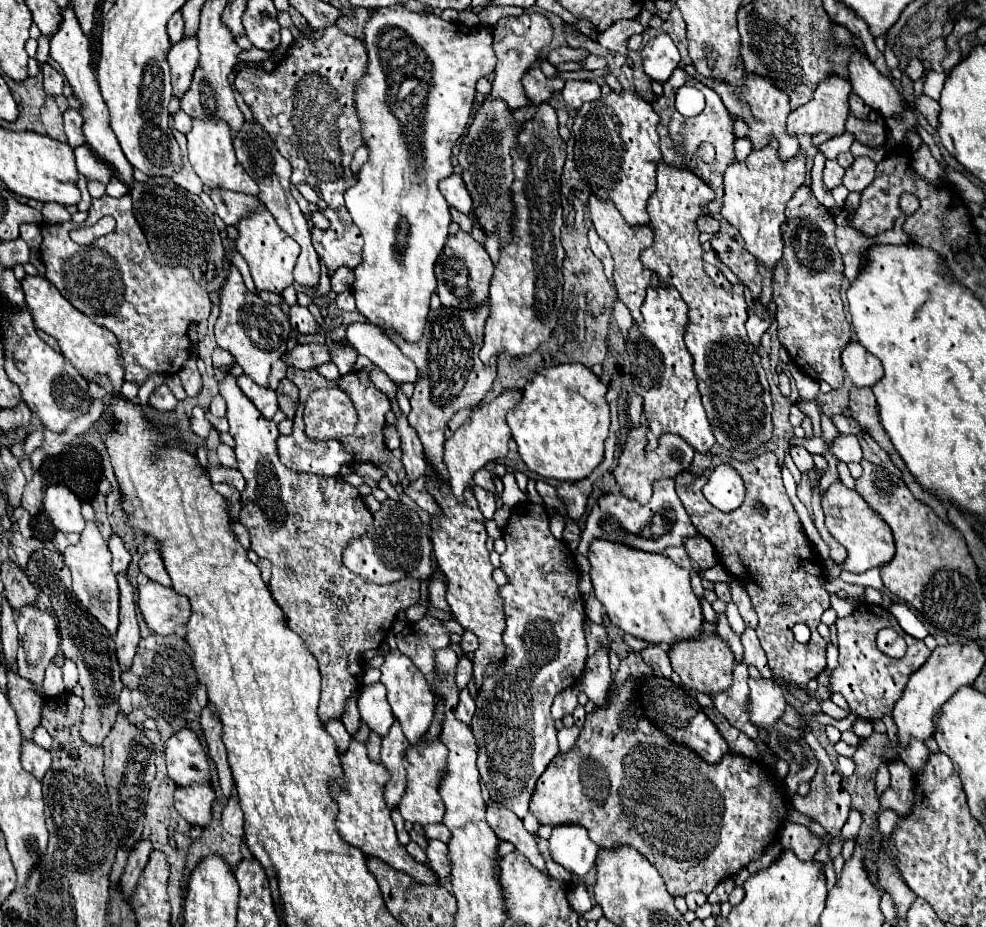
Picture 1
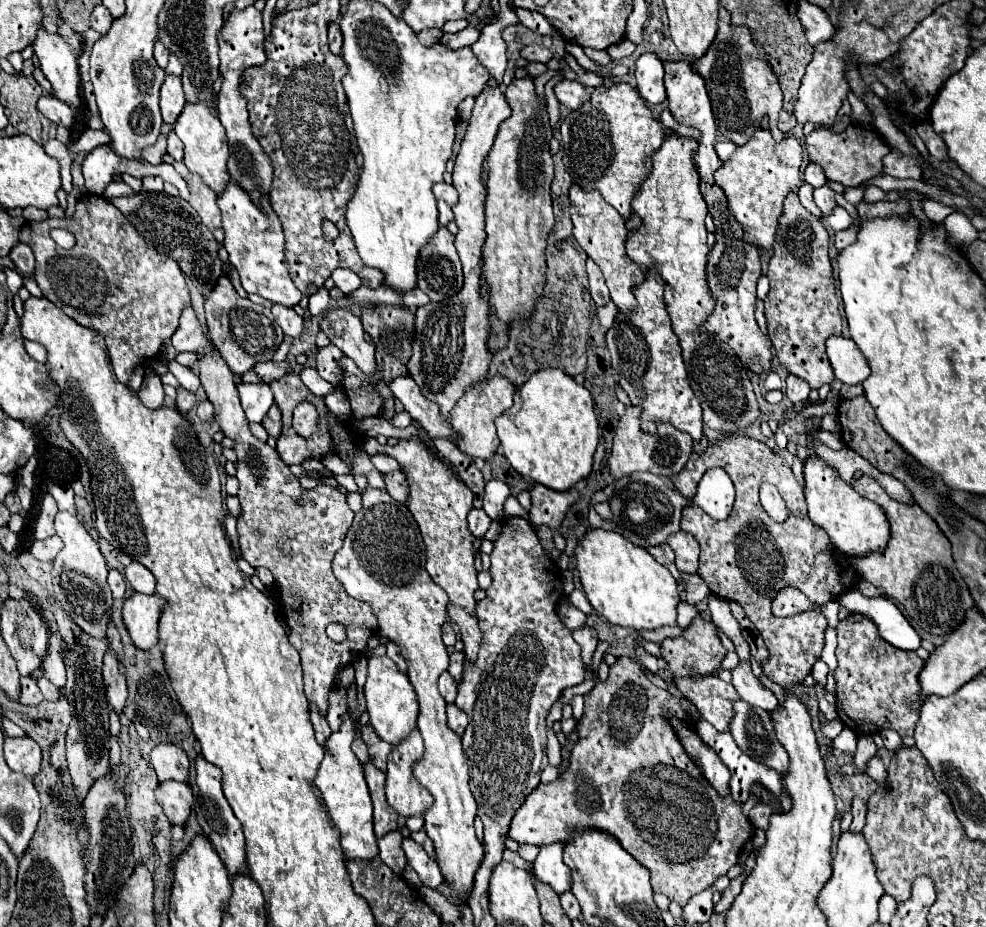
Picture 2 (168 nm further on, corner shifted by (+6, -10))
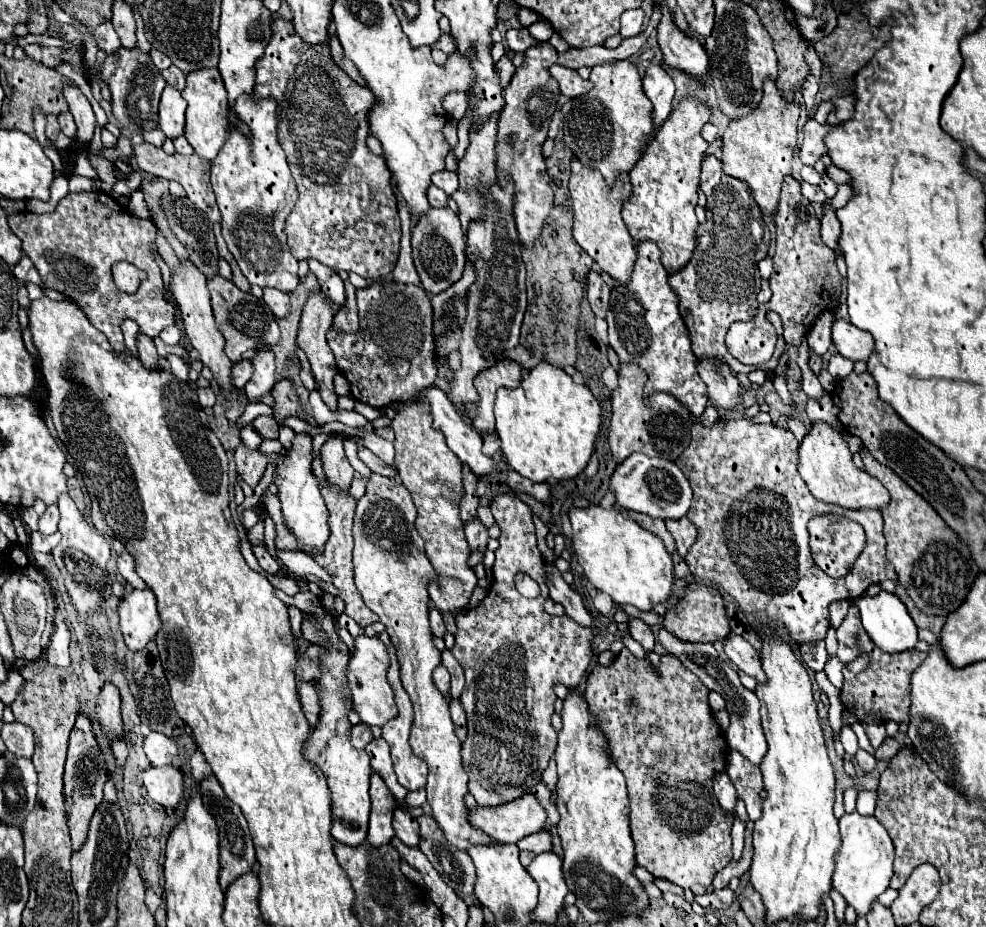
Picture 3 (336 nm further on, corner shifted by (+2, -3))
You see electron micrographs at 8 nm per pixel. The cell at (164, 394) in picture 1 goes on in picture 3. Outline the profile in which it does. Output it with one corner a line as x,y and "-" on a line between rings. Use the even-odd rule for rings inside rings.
138,335
138,353
140,353
140,361
142,361
142,365
148,369
148,371
158,371
160,369
160,357
158,357
158,353
156,353
156,347
154,347
154,343
152,343
152,339
150,337
146,337
146,335

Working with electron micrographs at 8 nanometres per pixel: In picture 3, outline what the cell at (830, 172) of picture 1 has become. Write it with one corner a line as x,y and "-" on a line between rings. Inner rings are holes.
824,209
824,215
822,215
822,241
830,247
830,249
836,249
838,247
838,237
840,237
840,221
836,217
836,209
830,211
830,209

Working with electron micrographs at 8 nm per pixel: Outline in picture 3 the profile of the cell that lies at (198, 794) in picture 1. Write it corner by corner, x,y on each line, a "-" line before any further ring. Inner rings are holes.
150,767
144,771
144,787
166,809
176,809
184,799
184,775
176,767

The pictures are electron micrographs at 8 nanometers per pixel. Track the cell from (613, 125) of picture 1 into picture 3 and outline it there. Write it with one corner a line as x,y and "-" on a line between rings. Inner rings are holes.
628,59
592,67
590,81
594,83
594,89
562,105
564,143
572,149
576,159
590,169
598,169
606,183
612,185
622,173
628,173
638,163
656,133
652,103
642,91
642,77
638,75
636,65

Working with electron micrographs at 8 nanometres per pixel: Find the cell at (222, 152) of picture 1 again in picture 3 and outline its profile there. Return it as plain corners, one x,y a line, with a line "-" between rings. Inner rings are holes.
200,69
186,75
186,89
182,91
182,97
188,101
186,109
186,127
184,137
192,145
194,153
206,161
212,161
222,145
226,143
226,137
230,135
230,123
226,119
228,113
228,101
226,101
226,89
220,77
218,69

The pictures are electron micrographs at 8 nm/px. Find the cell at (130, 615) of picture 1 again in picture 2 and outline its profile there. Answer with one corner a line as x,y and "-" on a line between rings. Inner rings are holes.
106,652
102,676
104,676
104,692
106,692
108,706
116,714
122,714
128,690
126,690
126,678
120,672
120,660
118,656
114,656
114,652

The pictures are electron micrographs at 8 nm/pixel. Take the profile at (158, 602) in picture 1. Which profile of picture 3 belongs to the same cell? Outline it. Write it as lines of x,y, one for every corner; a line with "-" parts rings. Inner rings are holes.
134,589
132,593
128,593
118,605
118,615
124,641
132,651
144,649
146,643
152,641
160,629
156,597
150,589

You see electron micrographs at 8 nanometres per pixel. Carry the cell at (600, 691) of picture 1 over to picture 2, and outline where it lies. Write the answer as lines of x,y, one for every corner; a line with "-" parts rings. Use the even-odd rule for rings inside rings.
582,626
576,632
572,632
572,638
580,644
582,648
582,660
586,664
586,678
592,678
592,668
590,668
590,658
598,646
598,638
596,638
596,630
590,626

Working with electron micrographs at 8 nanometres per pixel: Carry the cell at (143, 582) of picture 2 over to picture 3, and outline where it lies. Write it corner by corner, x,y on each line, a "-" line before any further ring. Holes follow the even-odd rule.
124,551
120,557
118,557
118,571
120,571
120,575
134,587
134,589
146,589
148,585
138,577
138,573
136,573
136,561
134,561
134,557
128,553
128,551

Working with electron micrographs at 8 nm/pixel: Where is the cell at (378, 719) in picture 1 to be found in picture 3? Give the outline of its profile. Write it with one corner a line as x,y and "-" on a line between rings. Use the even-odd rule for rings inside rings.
382,737
378,739
372,739
370,745
366,745
366,753
370,755
370,761
372,761
372,769
378,771
382,775
382,779
386,781
388,789
394,793
396,801
400,805
404,805
404,797
406,797
406,789
398,785
396,781
396,775
394,775
394,769
392,769
392,757
390,757
390,749
386,745
386,741

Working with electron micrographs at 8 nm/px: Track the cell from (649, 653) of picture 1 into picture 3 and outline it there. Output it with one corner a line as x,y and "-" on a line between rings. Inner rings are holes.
630,619
628,627
630,627
630,635
632,635
632,639
634,639
634,641
638,641
638,643
644,647
644,651
646,651
646,653
654,649
656,639
654,639
654,635
652,635
650,627
648,627
644,621
640,621
640,619

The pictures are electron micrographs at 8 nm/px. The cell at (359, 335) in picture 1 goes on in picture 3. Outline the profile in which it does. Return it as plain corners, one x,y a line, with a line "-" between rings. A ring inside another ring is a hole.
428,387
422,389
416,399
426,399
430,403
430,413
434,419
432,425
444,433
448,447
458,455
458,459
466,463
478,477
488,475
492,471
492,459
482,453
482,437
452,407
446,393
438,387

